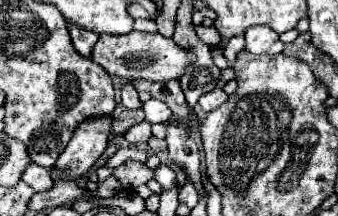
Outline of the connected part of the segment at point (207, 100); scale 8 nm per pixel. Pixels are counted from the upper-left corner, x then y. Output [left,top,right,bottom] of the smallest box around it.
[199,89,227,111]

